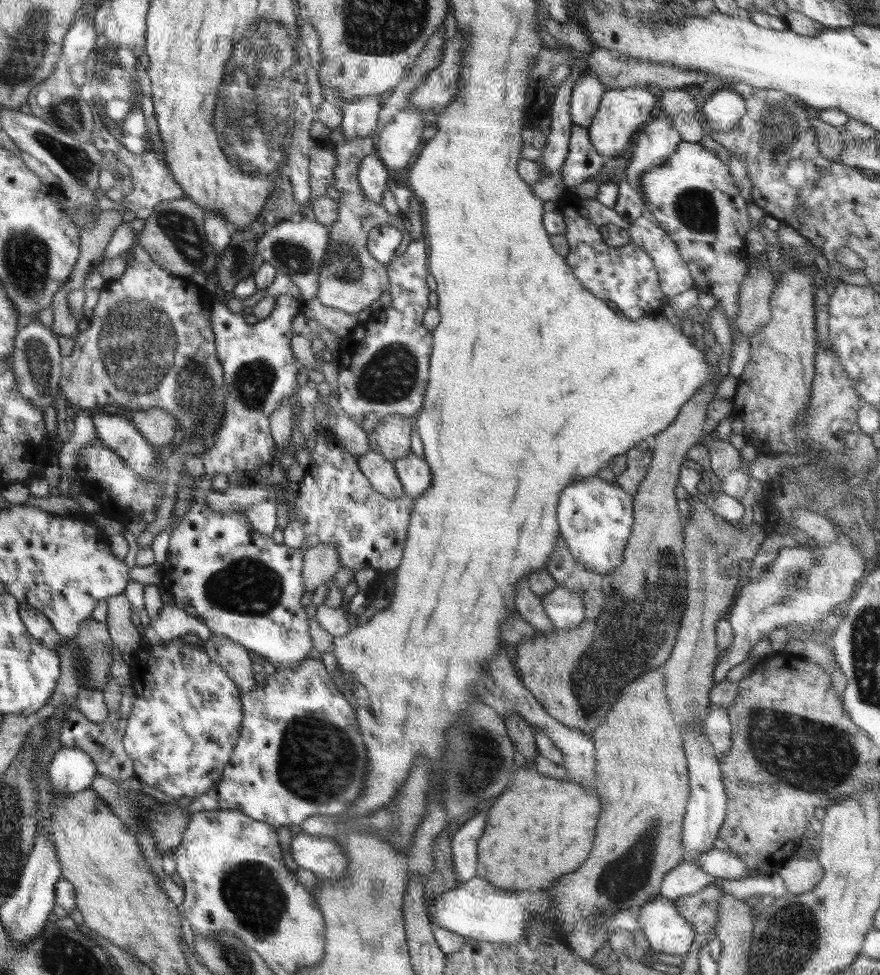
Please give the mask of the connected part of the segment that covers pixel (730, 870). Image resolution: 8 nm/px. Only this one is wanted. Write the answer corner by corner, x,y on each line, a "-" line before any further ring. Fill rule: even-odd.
715,847
701,855
696,865
719,879
738,881
748,877
748,865
738,856

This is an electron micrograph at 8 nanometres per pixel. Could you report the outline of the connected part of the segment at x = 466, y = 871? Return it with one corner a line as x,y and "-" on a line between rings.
480,810
452,836
451,864
454,865
453,871
458,883
468,881
481,873
477,863
477,844
484,830
484,822
486,822
486,814
484,810

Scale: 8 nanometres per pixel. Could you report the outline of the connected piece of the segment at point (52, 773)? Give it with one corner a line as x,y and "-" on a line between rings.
64,746
48,766
47,778
52,790
49,794
54,797
72,797
93,785
97,775
97,767
88,754

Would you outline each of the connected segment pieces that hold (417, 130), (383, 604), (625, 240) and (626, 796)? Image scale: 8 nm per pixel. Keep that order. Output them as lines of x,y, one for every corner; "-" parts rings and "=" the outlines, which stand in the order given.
406,105
375,138
376,154
390,173
405,169
410,162
422,138
425,115
414,106
=
377,570
376,575
378,581
374,580
365,591
367,599
364,605
366,607
362,613
358,614
357,626
366,624
374,614
390,606
390,600
394,594
394,571
=
644,208
642,215
630,223
630,226
626,229
622,227
612,228
612,230
604,228
604,230
600,230
601,232
601,238
604,238
603,242
606,245
608,244
610,248
618,248
624,246
624,244
633,243
650,256
657,271
659,286
666,299
672,299
674,296
678,296
678,294
682,294
682,292
695,286
689,267
680,255
674,239
667,237
666,231
658,225
658,221
656,221
656,217
650,209
=
660,667
656,670
648,670
646,674
642,674
640,678
636,678
632,684
628,684
626,688
622,688
620,698
616,700
616,704
608,710
605,722
598,726
591,735
593,746
595,747
595,789
600,797
600,816
598,816
598,826
596,826
596,836
594,836
594,846
584,862
584,868
580,866
576,872
566,874
562,878
558,878
554,882
552,888
548,888
550,900
556,906
558,918
562,924
562,929
565,933
570,933
575,928
576,924
586,922
586,918
591,915
606,914
611,916
619,910
628,910
629,908
642,907
646,902
650,902
654,896
659,895
660,886
664,876
669,870
678,866
682,861
683,846
682,846
682,825
684,824
684,815
686,814
687,801
690,798
691,789
689,786
689,774
687,767
687,759
685,758
685,750
683,749
683,738
681,730
676,724
676,720
670,713
668,706
668,698
666,698
666,682
664,682
664,674
660,672

